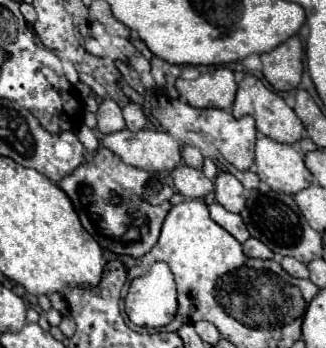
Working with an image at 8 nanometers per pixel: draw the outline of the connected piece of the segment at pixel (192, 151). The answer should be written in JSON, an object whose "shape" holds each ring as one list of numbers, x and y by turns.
{"shape":[[185,145,185,147,183,147,183,161,185,161,189,167,201,169,201,165,203,165,203,155,201,155,193,145]]}

